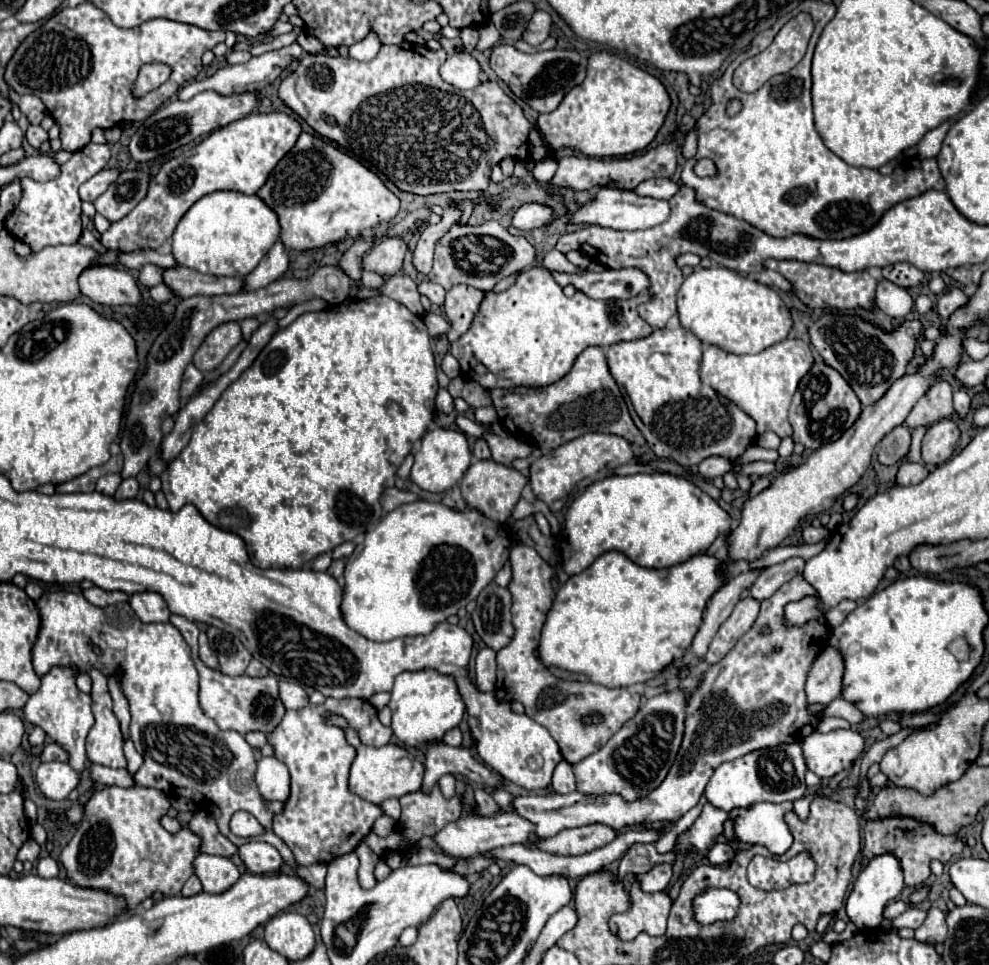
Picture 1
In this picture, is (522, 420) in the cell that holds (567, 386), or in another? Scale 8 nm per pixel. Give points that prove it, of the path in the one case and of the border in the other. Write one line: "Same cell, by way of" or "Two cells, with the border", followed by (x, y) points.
Same cell, by way of (529, 425)

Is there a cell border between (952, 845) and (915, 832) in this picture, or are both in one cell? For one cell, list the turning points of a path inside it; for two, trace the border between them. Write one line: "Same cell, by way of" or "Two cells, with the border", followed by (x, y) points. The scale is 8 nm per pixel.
Same cell, by way of (922, 841)

